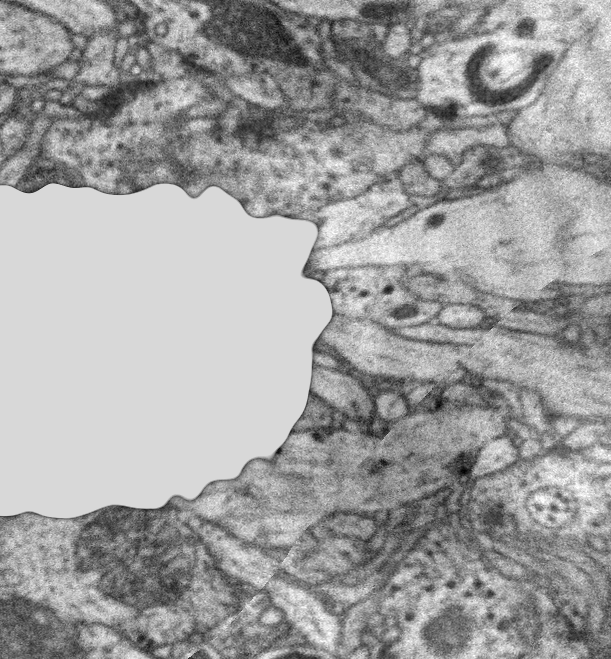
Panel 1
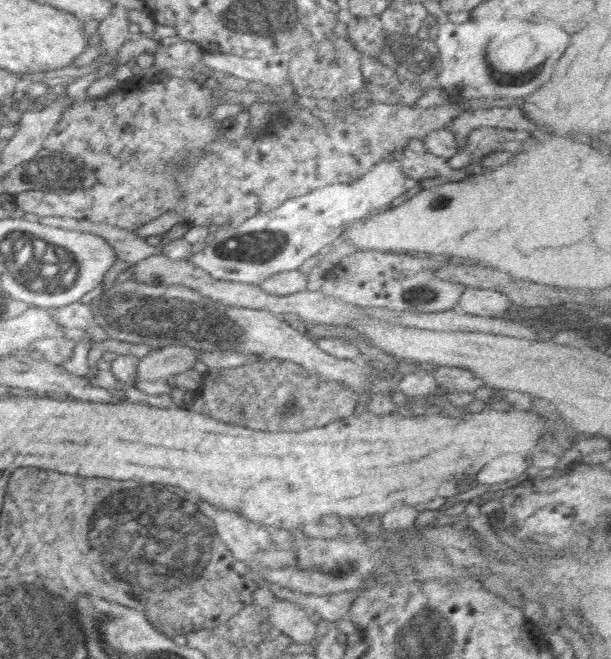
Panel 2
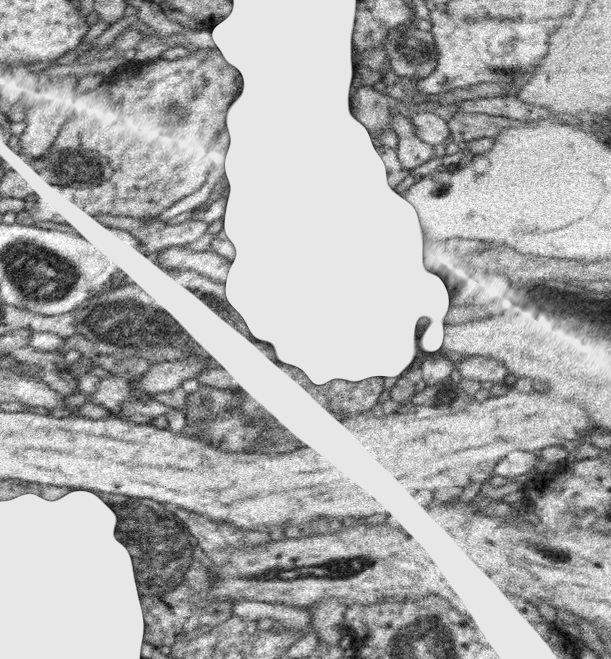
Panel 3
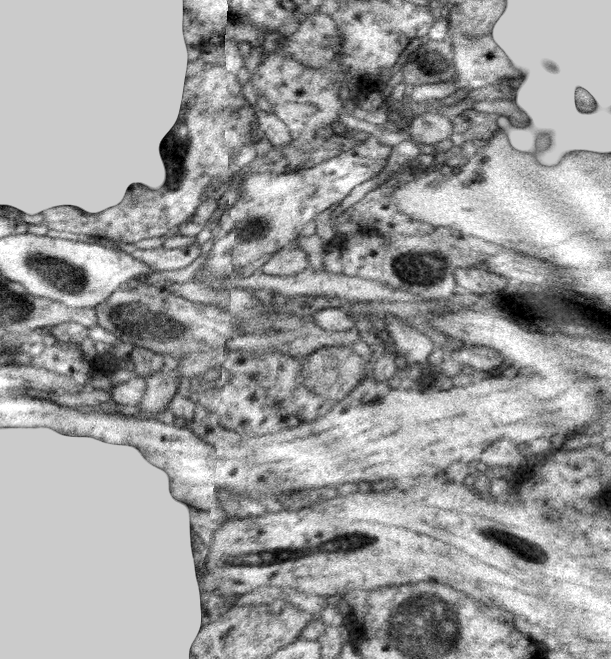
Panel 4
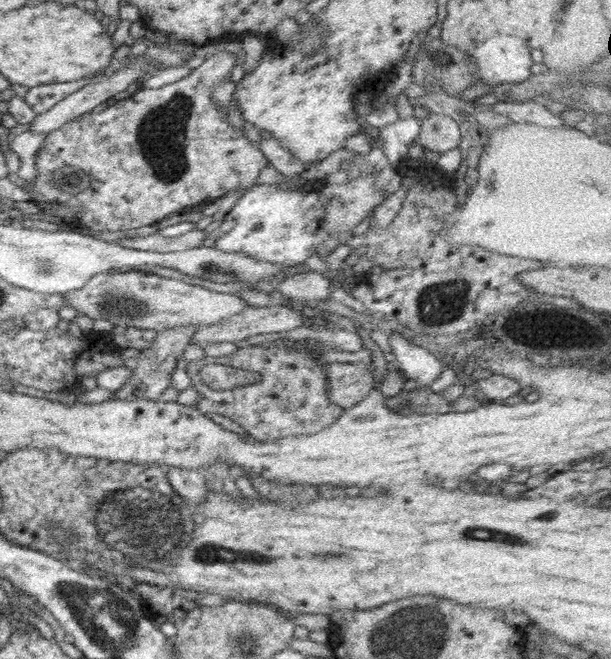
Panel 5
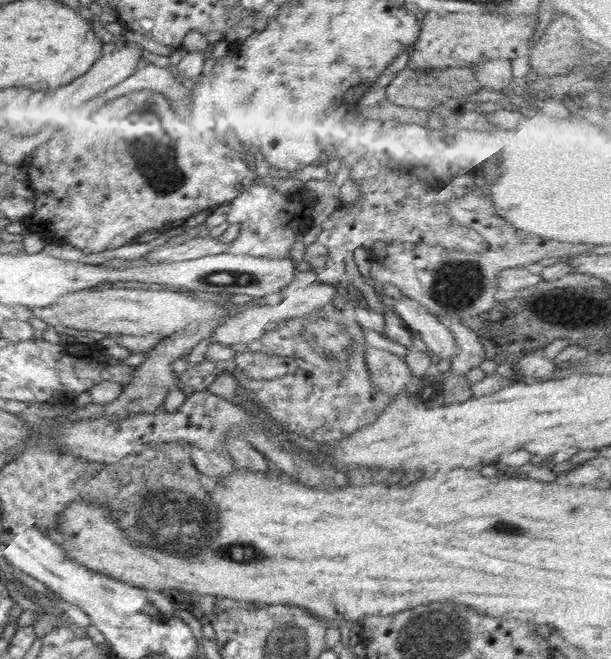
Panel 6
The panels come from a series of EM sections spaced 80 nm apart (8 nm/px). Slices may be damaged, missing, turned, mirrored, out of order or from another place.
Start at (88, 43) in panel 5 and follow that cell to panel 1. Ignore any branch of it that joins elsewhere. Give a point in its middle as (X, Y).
(7, 38)

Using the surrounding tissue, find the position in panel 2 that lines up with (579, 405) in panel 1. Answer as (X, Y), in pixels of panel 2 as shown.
(603, 421)

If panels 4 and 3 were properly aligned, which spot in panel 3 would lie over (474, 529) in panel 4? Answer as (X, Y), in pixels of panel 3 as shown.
(492, 538)

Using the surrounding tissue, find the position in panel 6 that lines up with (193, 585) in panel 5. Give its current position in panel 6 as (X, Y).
(238, 588)

